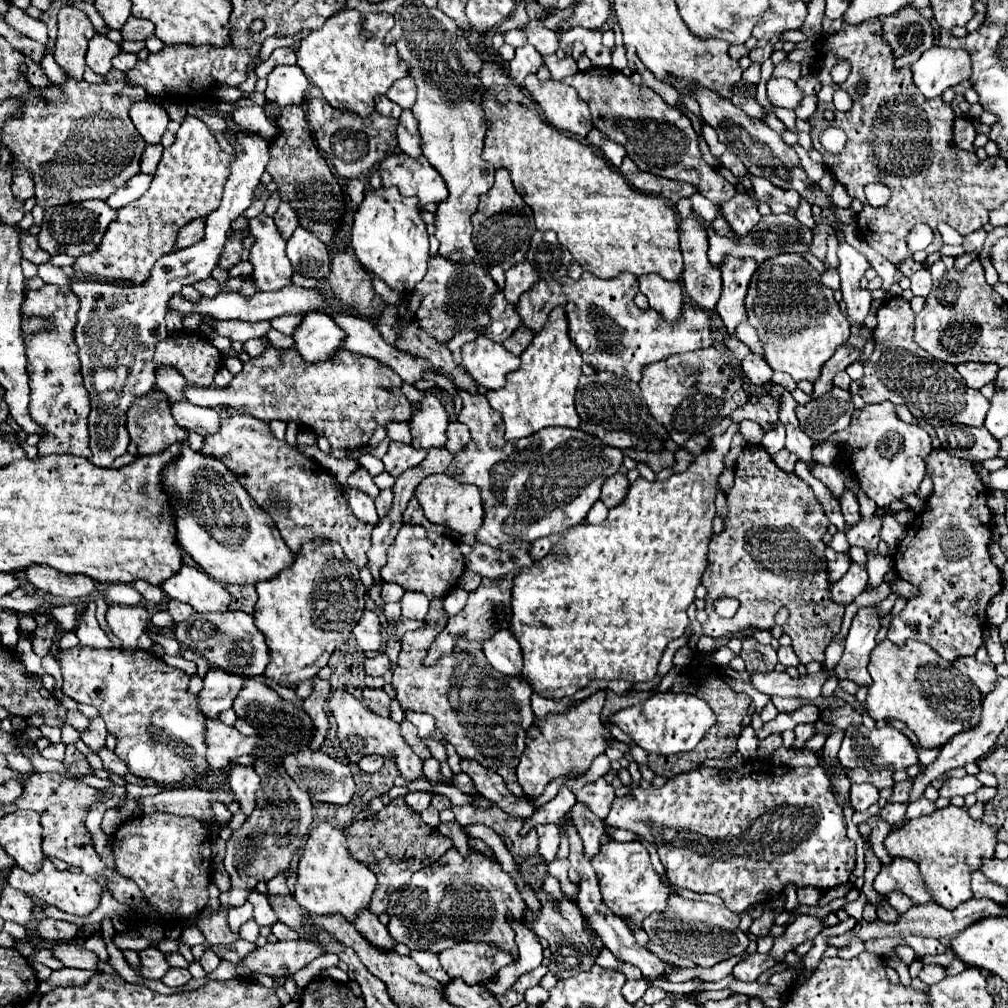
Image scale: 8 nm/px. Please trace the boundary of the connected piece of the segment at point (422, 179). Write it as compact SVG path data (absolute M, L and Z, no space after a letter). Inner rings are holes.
M394 152L378 164L382 186L396 186L402 196L416 196L418 208L428 202L440 204L448 198L448 188L438 170L424 158L412 158L404 152Z

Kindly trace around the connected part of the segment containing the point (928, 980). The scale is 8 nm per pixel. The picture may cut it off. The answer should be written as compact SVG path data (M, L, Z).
M932 964L932 966L924 966L922 970L920 970L920 974L918 974L918 978L924 982L924 984L936 984L936 982L940 982L942 978L946 978L946 972L944 972L944 968L942 966L936 966L936 964Z

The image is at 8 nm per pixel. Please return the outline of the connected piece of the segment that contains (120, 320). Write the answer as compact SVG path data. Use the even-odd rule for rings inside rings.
M226 128L222 134L226 136L226 140L234 138L234 154L230 164L230 176L224 184L222 204L216 212L206 216L206 236L192 248L164 254L152 268L148 282L132 288L122 288L90 280L72 280L62 272L62 268L52 266L50 262L38 266L38 276L46 284L68 286L80 298L74 340L78 344L84 388L88 390L92 404L92 412L88 416L92 450L90 460L98 468L110 468L110 464L126 452L130 444L130 436L126 430L126 412L136 398L146 396L154 388L152 358L156 344L164 340L164 336L168 336L164 316L172 292L178 292L182 286L196 284L208 278L214 266L218 266L230 222L252 204L254 190L260 184L260 176L264 174L270 160L270 142L262 134L248 134L232 128Z

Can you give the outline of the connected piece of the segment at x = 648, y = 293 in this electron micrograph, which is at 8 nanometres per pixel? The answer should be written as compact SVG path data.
M646 274L638 278L638 284L640 292L648 298L650 308L654 308L666 322L680 320L680 310L684 302L680 282L664 280L658 274Z

